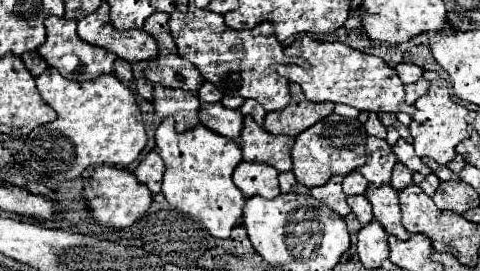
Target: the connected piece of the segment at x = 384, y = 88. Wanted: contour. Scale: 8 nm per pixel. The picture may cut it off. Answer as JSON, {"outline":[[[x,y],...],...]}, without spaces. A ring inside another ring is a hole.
{"outline":[[[322,43],[322,63],[312,65],[310,71],[298,65],[278,65],[278,73],[292,83],[298,83],[312,103],[348,103],[368,113],[404,112],[411,117],[419,117],[419,110],[414,105],[406,105],[404,85],[392,67],[388,67],[380,57],[366,55],[344,43]]]}

